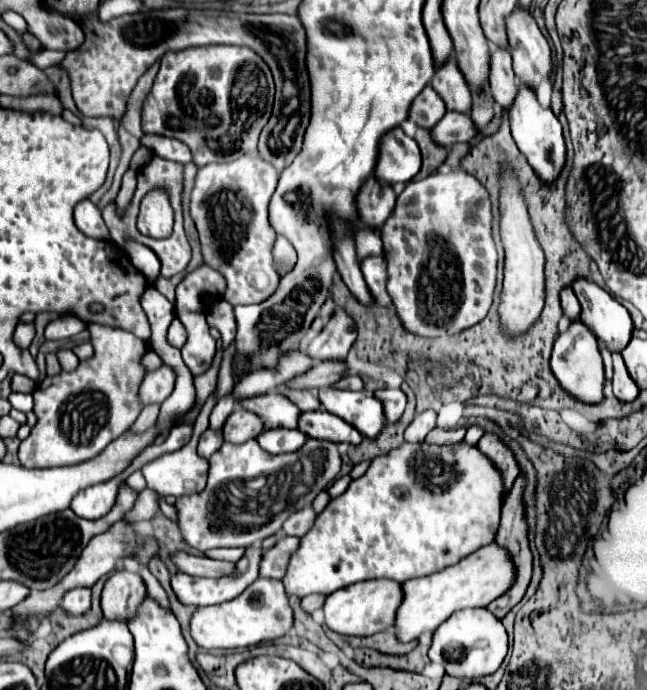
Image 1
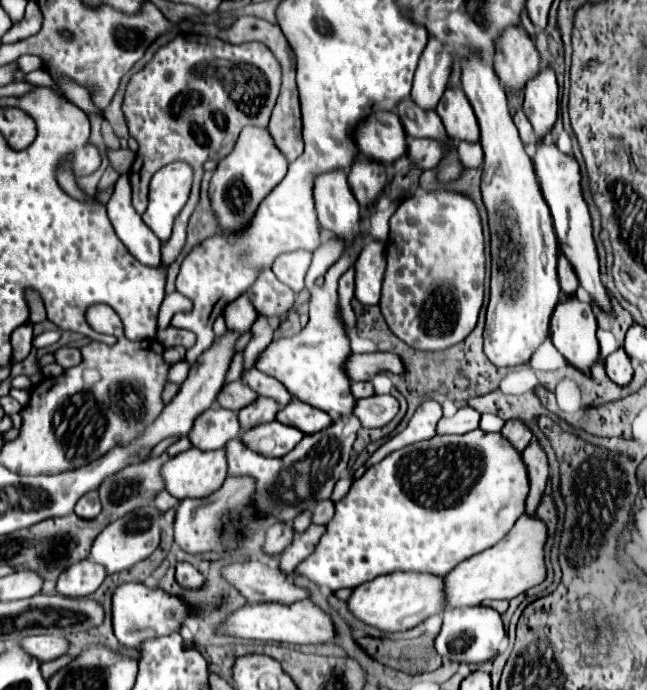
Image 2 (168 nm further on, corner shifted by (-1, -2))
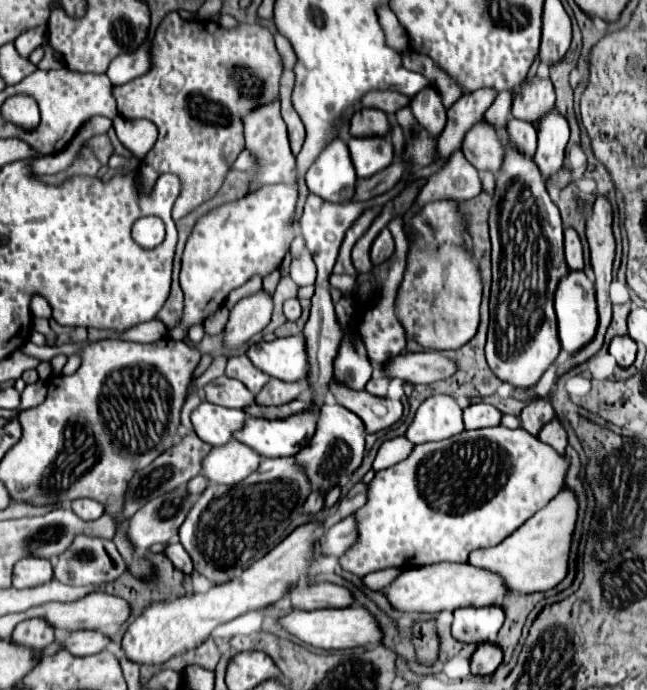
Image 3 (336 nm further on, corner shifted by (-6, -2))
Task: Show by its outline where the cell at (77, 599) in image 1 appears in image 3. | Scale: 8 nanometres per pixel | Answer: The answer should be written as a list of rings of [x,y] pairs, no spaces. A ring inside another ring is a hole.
[[[79,536],[79,540],[75,540],[75,544],[71,544],[71,548],[67,548],[67,552],[63,552],[63,556],[59,556],[59,560],[55,560],[53,568],[55,568],[55,580],[59,580],[63,584],[99,586],[99,584],[117,580],[125,570],[125,562],[113,542],[91,540],[89,536]]]

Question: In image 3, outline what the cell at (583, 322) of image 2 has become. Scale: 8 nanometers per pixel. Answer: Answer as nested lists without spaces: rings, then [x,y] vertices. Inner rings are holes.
[[[569,272],[555,292],[555,312],[557,312],[557,330],[561,348],[567,354],[577,354],[581,348],[585,348],[597,332],[597,304],[595,304],[595,290],[591,280],[583,272]]]

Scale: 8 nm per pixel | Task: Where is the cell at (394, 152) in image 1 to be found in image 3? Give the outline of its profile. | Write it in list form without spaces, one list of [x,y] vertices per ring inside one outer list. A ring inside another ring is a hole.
[[[361,108],[351,116],[349,132],[351,132],[351,136],[357,136],[357,138],[389,136],[391,122],[389,122],[389,116],[383,110]]]

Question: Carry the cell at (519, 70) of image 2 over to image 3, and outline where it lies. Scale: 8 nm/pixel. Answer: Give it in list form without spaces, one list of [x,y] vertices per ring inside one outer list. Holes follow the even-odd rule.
[[[533,76],[525,78],[519,86],[513,88],[511,114],[525,122],[537,122],[543,110],[555,104],[555,92],[551,80]]]

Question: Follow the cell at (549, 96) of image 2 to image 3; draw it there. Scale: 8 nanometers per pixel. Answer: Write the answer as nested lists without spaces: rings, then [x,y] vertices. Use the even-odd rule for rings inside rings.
[[[553,106],[541,114],[537,126],[539,144],[533,160],[539,166],[543,178],[547,178],[551,170],[559,170],[563,166],[565,146],[569,140],[569,124],[557,110],[557,106]]]

